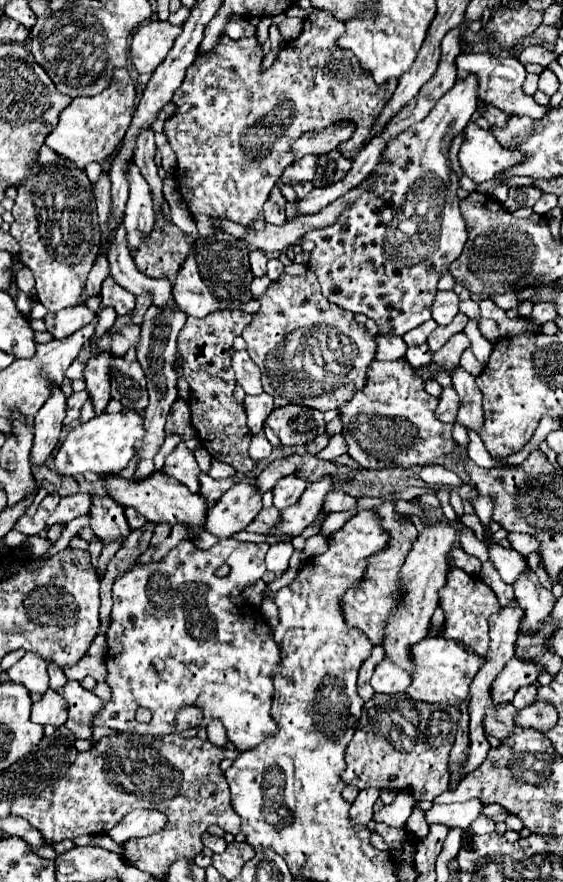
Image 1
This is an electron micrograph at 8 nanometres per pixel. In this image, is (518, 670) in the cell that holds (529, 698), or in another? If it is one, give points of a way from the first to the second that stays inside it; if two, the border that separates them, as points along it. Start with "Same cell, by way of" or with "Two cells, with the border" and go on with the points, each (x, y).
Two cells, with the border (511, 703), (511, 700), (513, 700), (514, 698), (515, 692), (519, 690), (519, 688), (528, 685), (537, 685)

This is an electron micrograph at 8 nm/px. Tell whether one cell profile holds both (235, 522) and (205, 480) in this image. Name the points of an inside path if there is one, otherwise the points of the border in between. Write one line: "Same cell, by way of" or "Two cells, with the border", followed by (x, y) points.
Two cells, with the border (209, 507), (213, 507), (219, 501), (219, 498), (227, 490), (230, 490), (238, 480)

